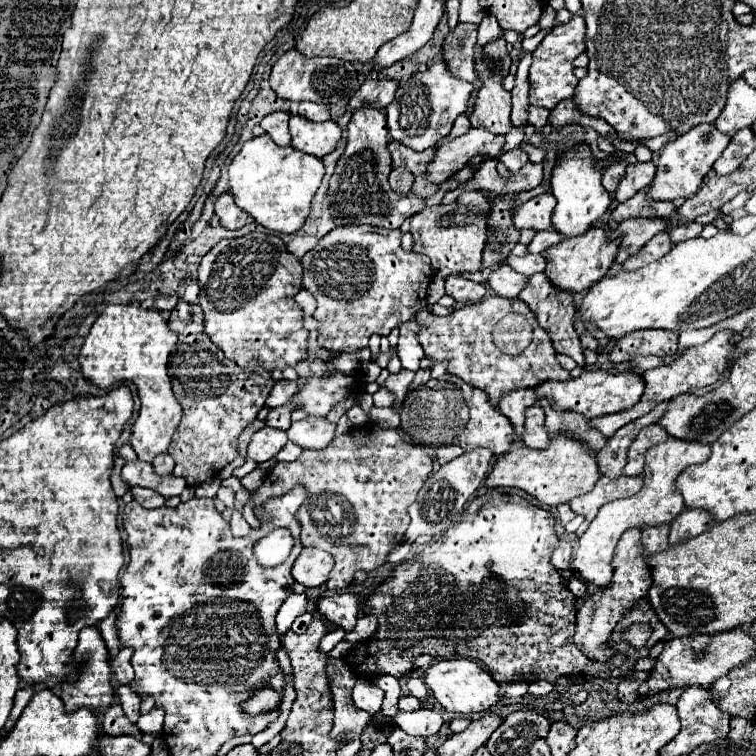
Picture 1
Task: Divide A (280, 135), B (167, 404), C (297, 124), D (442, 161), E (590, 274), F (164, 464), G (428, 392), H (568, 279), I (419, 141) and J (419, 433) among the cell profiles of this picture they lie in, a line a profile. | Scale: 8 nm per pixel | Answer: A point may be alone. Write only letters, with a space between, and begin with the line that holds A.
A
B
C
D
E H
F
G J
I

